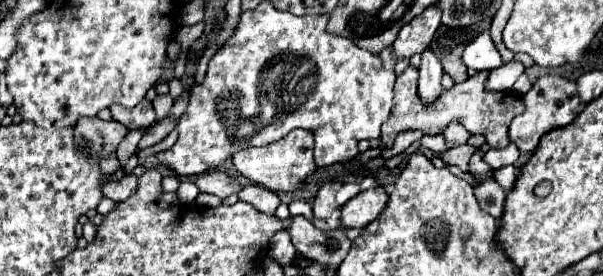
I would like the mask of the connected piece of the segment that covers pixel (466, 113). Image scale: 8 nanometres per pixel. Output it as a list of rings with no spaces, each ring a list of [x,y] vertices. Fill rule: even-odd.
[[[410,66],[404,74],[396,78],[394,88],[394,108],[388,116],[388,120],[382,124],[382,142],[384,146],[392,146],[394,138],[404,130],[422,130],[424,134],[442,134],[446,124],[450,124],[454,118],[458,118],[470,134],[484,134],[486,142],[492,148],[506,148],[510,144],[508,138],[508,126],[514,116],[524,112],[524,102],[512,92],[496,92],[490,96],[490,92],[484,92],[484,82],[488,80],[488,72],[478,72],[470,76],[464,84],[456,84],[452,90],[444,90],[440,100],[436,100],[430,106],[424,106],[418,98],[418,70]]]

